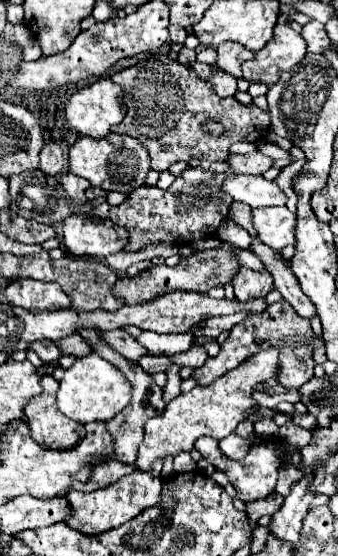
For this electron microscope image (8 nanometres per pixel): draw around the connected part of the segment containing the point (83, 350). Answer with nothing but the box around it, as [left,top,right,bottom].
[56,333,92,357]

